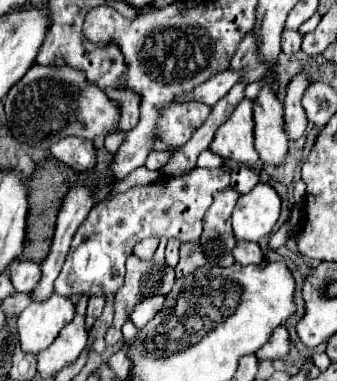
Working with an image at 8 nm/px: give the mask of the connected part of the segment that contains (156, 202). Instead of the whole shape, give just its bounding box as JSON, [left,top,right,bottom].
[56,167,230,297]

